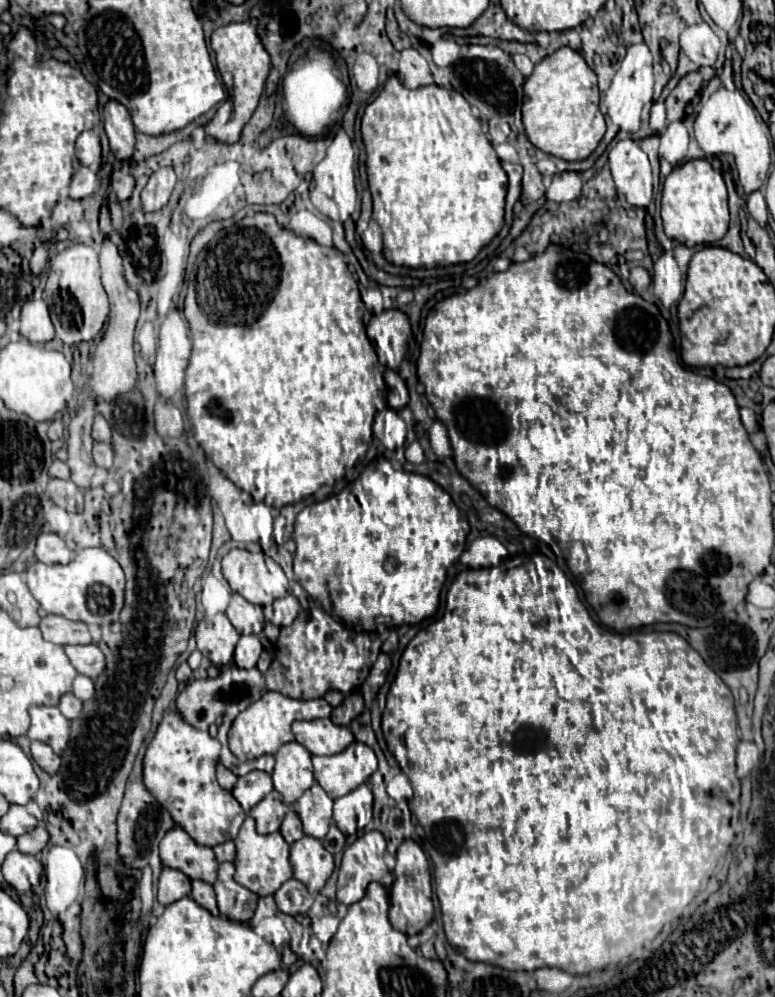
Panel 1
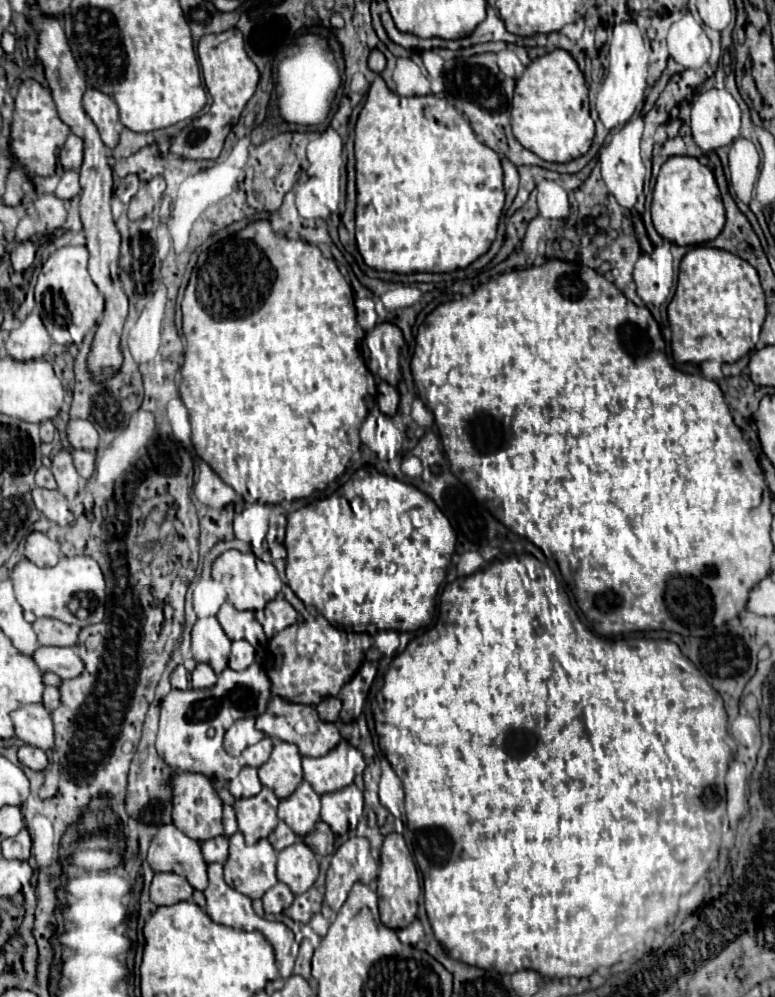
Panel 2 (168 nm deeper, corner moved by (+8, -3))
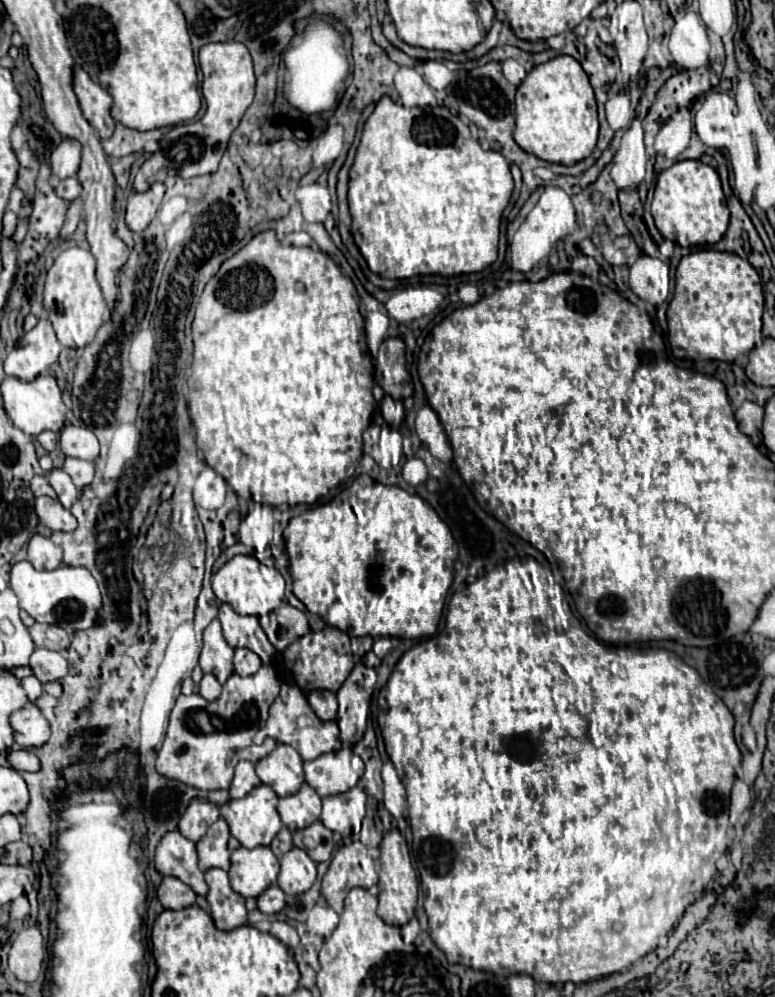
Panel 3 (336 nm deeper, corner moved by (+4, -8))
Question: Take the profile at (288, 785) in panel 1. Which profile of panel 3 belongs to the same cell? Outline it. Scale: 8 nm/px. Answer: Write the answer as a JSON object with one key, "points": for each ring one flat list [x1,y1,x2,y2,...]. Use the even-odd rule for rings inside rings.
{"points":[[278,743,276,749,262,757,256,765,256,775,262,783,270,785,278,797,292,795,300,789,304,783,304,771,302,771,302,757,298,751,290,745]]}

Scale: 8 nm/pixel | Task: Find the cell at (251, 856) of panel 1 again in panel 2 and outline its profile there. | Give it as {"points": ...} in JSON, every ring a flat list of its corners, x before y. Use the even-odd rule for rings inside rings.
{"points":[[242,832,230,836,230,856,224,864,224,880,234,890,256,900,266,894,276,880,276,850,264,838,252,846,244,844]]}

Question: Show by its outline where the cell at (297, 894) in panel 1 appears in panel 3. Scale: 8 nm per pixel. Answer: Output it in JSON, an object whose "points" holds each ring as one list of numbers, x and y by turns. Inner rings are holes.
{"points":[[270,885,264,893,260,893,260,897,256,899,256,903,258,903,258,909,262,913,266,913,266,915,280,913,280,909,286,903,286,895,284,895,284,891,278,885]]}

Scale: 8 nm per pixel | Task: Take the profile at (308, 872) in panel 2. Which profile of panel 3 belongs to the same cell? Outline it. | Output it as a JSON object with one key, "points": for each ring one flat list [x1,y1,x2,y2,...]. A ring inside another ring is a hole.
{"points":[[290,849,280,857,278,885,286,895,300,895,312,887,316,881,316,863,308,857,304,849]]}

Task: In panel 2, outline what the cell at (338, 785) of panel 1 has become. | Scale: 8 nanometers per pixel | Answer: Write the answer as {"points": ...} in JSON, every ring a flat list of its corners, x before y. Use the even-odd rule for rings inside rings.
{"points":[[342,740,326,756,302,758,302,768,304,780,322,796,350,786,357,775,363,774,366,764,360,750]]}

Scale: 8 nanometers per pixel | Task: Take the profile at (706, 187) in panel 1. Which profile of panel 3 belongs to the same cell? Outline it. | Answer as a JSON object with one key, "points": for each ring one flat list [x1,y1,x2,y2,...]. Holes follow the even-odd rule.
{"points":[[676,161,672,167,662,171,654,187,652,217,664,239,670,239,682,247,718,243,728,229,730,211,726,207,716,169,704,165,702,161]]}

